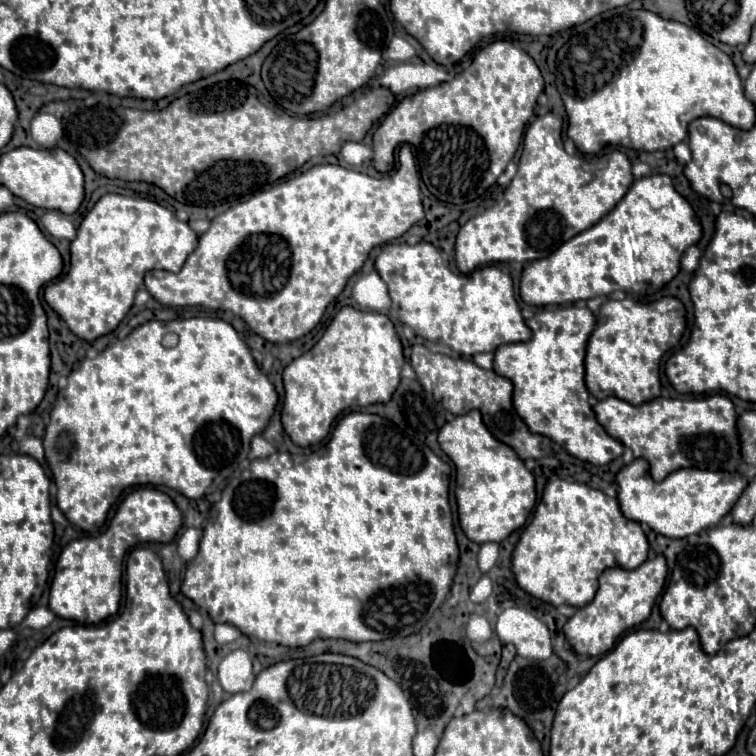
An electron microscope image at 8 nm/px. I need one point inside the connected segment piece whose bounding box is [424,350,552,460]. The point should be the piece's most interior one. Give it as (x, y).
(461, 383)

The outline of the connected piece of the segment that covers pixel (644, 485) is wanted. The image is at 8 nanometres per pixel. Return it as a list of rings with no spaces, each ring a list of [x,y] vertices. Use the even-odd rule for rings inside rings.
[[[636,458],[616,474],[618,504],[628,520],[644,522],[654,532],[668,538],[686,538],[704,528],[714,528],[734,506],[746,480],[738,472],[708,472],[696,468],[682,468],[666,476],[662,482],[654,482],[648,472],[648,462]]]

